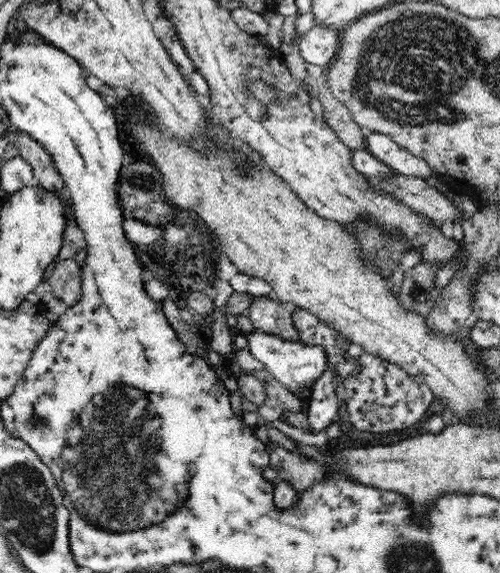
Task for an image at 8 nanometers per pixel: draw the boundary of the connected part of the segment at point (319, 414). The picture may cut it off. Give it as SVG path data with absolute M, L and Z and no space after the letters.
M332 366L325 371L311 392L307 420L309 431L315 435L326 431L333 420L337 419L335 415L338 414L341 399L337 397L333 389L334 368Z

